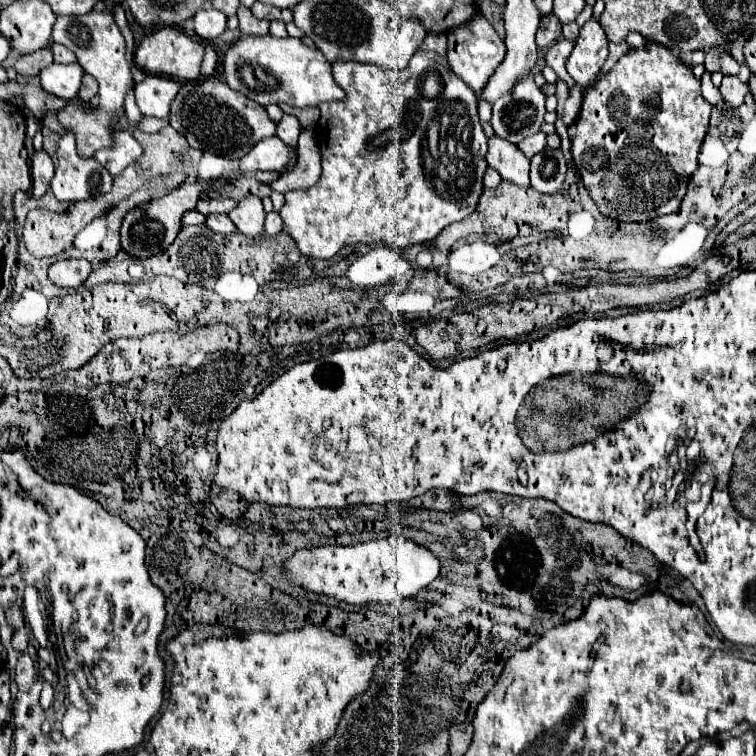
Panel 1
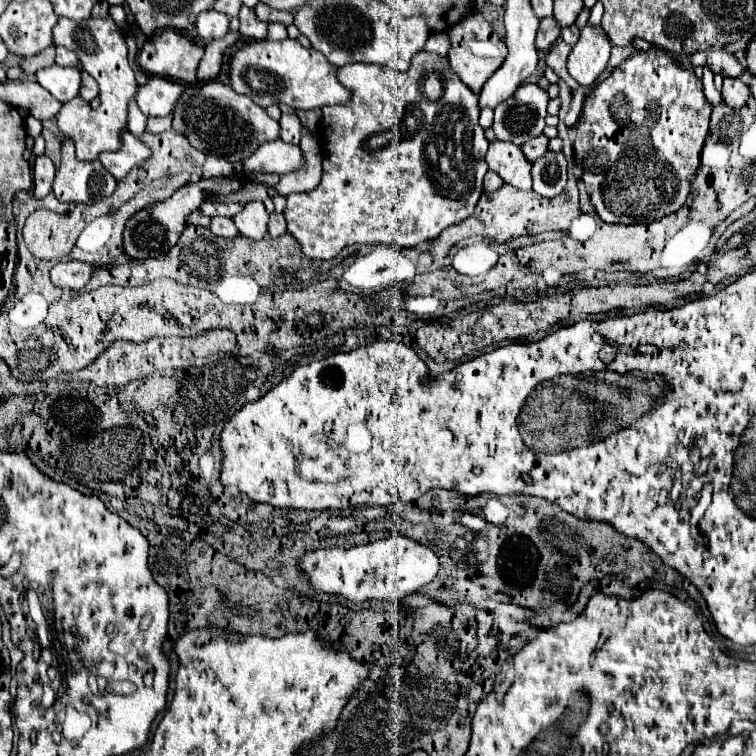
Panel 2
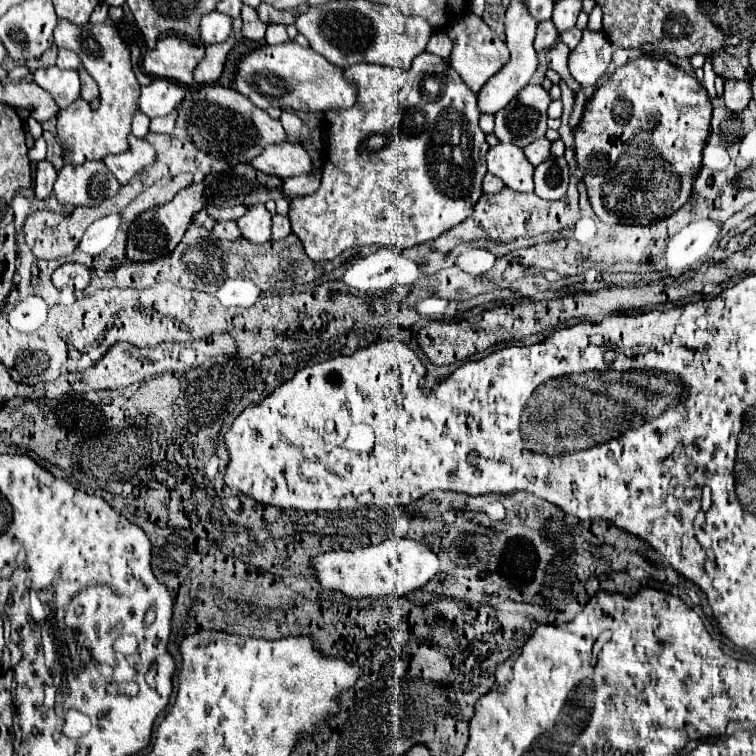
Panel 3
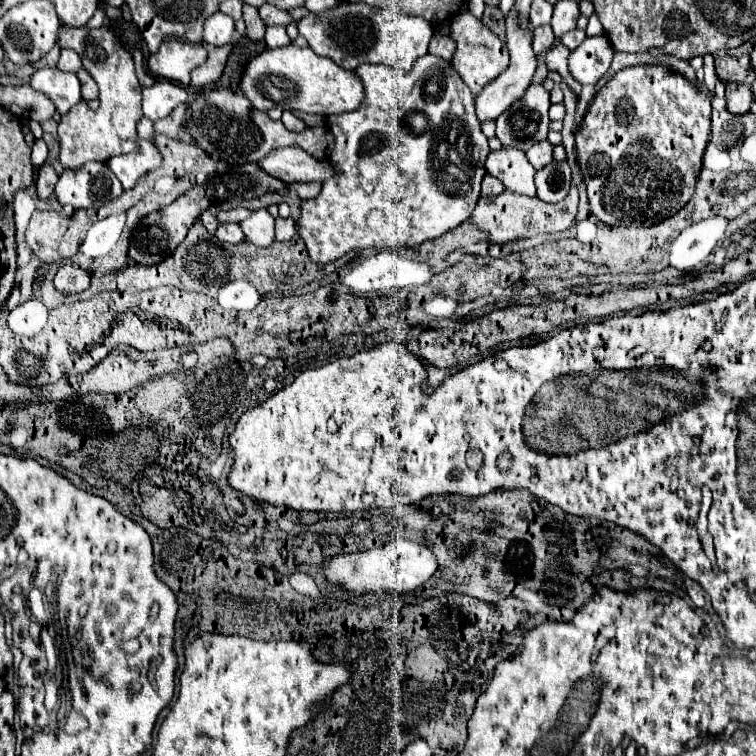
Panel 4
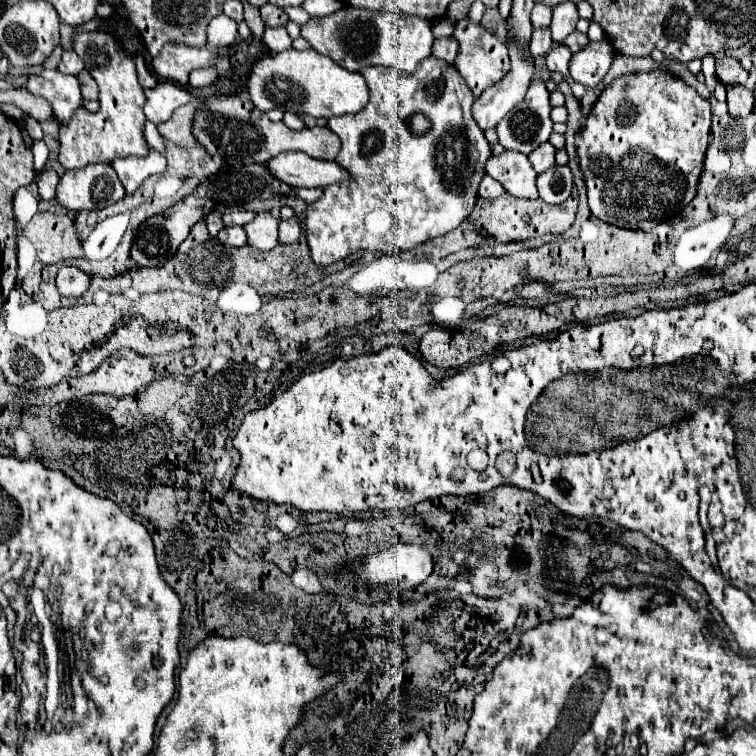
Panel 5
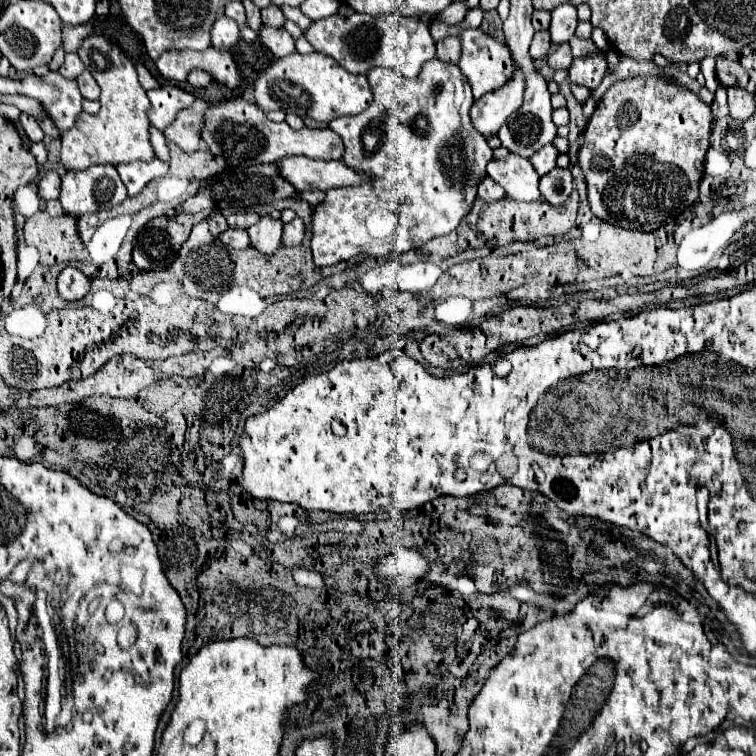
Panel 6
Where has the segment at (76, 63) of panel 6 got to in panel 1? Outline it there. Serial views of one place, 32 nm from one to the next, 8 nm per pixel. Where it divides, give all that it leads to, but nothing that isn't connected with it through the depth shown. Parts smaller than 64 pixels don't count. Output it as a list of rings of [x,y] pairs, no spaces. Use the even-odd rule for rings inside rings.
[[[54,44],[54,46],[52,46],[52,52],[54,52],[54,62],[58,62],[58,64],[72,64],[72,62],[76,62],[74,52],[68,50],[66,46]]]

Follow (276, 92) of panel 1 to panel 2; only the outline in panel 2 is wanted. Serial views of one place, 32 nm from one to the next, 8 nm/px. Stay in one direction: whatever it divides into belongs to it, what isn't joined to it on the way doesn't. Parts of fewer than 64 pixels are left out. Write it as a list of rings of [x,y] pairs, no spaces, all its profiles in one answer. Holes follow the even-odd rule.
[[[292,38],[282,42],[252,40],[244,44],[242,50],[236,50],[230,64],[230,86],[240,94],[250,96],[262,108],[286,104],[294,110],[316,110],[324,106],[348,104],[348,100],[352,100],[352,92],[348,92],[336,76],[336,66],[314,48],[304,48]]]

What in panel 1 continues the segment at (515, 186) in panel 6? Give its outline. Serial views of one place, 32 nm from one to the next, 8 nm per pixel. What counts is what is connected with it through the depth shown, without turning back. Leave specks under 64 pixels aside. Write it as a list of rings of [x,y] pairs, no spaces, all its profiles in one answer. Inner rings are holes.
[[[498,136],[488,140],[488,154],[486,162],[490,168],[494,168],[504,180],[518,184],[522,188],[530,186],[530,160],[520,152],[520,148],[508,140],[502,140]]]

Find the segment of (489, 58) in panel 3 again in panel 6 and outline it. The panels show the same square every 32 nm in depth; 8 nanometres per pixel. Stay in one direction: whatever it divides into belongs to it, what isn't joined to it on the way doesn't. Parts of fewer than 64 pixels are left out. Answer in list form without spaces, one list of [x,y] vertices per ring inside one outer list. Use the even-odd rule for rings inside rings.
[[[466,30],[460,34],[460,38],[462,38],[462,56],[460,56],[458,68],[468,78],[474,98],[480,98],[496,88],[502,88],[504,84],[508,84],[508,80],[512,78],[512,72],[514,72],[514,62],[512,62],[508,46],[504,42],[498,42],[490,36],[486,36],[482,30]]]

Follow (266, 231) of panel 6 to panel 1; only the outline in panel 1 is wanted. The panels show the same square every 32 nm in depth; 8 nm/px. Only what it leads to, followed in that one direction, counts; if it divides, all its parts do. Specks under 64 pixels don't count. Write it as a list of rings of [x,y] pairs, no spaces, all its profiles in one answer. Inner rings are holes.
[[[248,196],[244,200],[238,202],[238,208],[232,210],[230,220],[236,224],[238,232],[256,238],[264,234],[264,220],[266,220],[266,212],[262,206],[262,200],[256,196]]]

